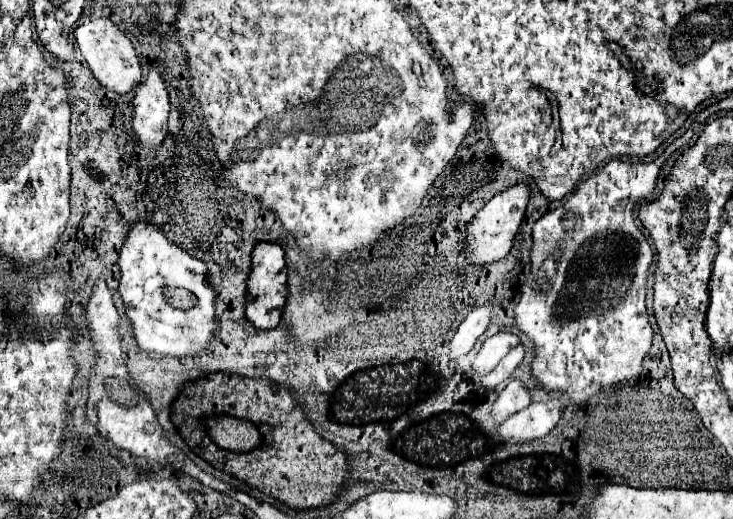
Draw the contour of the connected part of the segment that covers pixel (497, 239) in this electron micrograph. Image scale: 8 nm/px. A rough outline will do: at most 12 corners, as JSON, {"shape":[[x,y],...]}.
{"shape":[[516,184],[468,224],[472,262],[502,260],[522,226],[530,188]]}

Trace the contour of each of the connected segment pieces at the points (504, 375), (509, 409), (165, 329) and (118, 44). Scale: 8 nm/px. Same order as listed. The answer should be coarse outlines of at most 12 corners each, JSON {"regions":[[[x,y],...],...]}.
{"regions":[[[524,346],[512,348],[498,366],[482,378],[486,388],[508,380],[524,360]],[[512,380],[494,402],[494,418],[504,422],[532,402],[522,380]],[[136,222],[118,264],[142,350],[194,356],[218,324],[204,262]],[[98,18],[74,30],[92,74],[108,90],[140,84],[124,30]]]}

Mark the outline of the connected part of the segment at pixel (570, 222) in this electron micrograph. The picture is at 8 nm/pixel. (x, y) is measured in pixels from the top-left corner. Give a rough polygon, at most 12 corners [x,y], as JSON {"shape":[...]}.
{"shape":[[610,160],[532,228],[516,324],[586,402],[640,374],[654,260]]}

